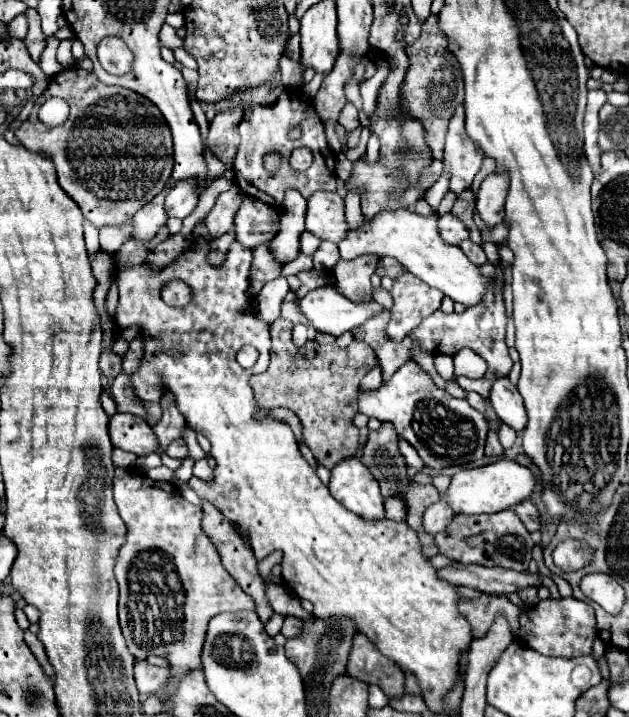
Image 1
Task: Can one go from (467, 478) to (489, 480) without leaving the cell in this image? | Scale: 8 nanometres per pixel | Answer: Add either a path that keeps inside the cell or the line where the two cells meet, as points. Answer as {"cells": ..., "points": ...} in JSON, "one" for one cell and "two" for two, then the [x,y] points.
{"cells":"one","points":[[478,481]]}

